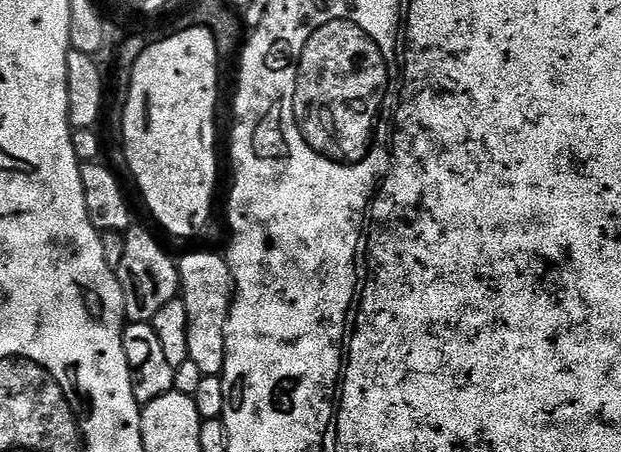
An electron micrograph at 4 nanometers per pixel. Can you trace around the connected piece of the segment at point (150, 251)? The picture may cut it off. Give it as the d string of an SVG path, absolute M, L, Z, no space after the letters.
M139 224L123 234L124 256L117 269L121 292L123 293L123 312L128 323L150 322L169 300L180 297L179 268L176 259L163 251L163 246Z

